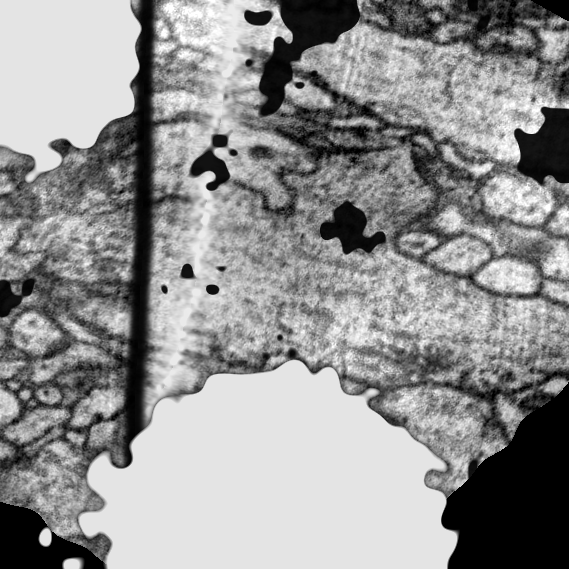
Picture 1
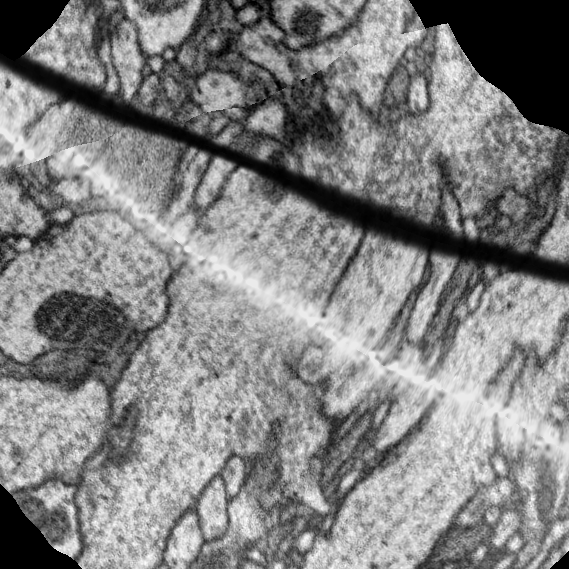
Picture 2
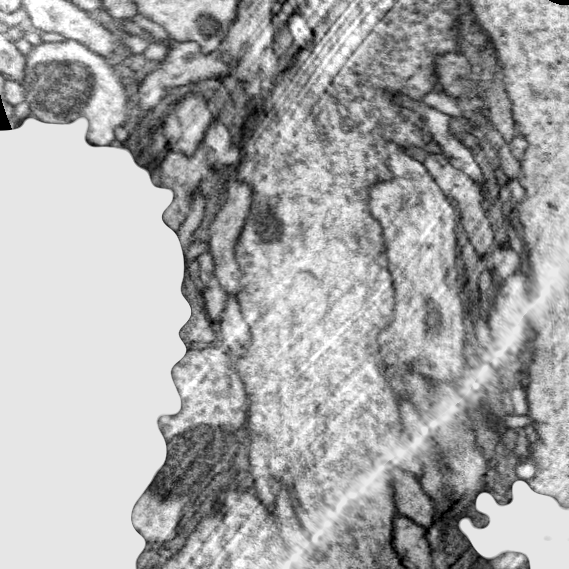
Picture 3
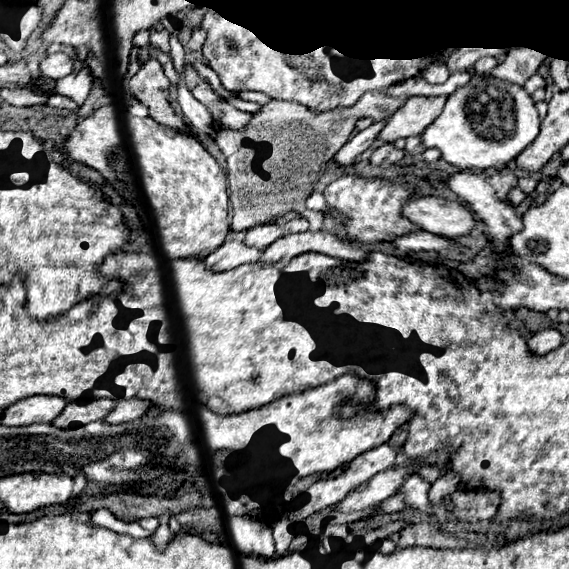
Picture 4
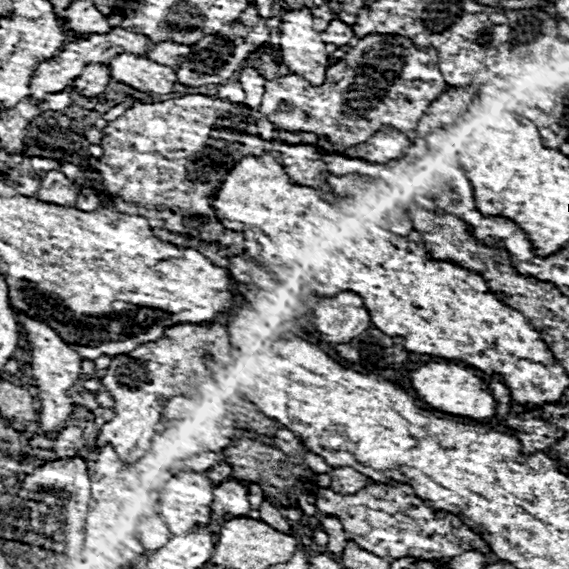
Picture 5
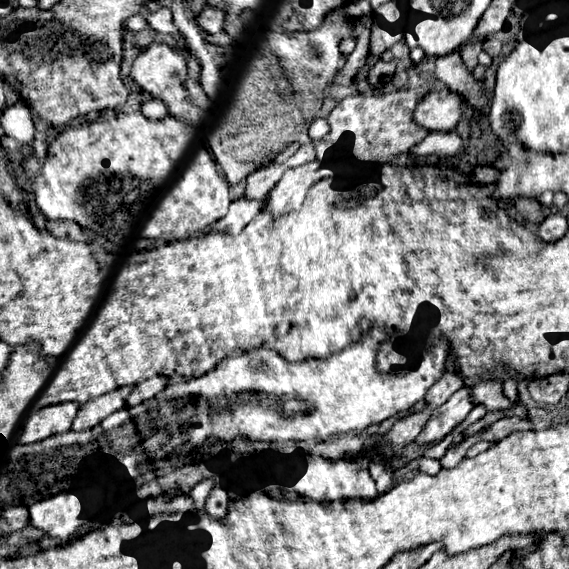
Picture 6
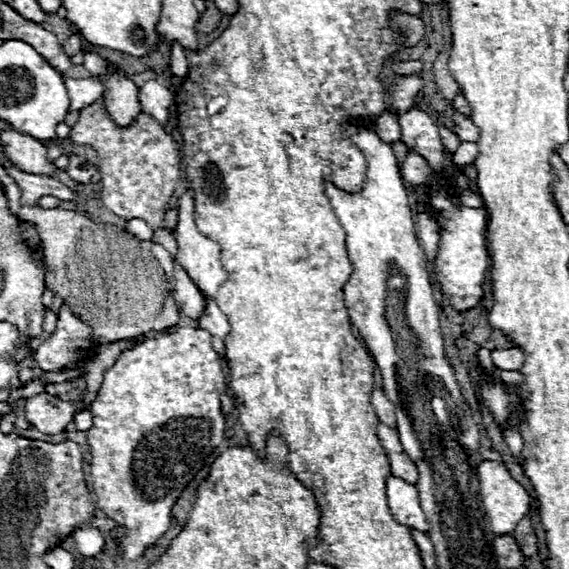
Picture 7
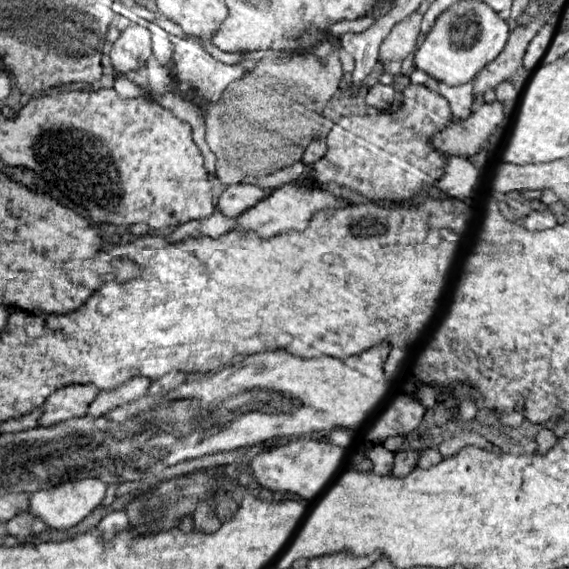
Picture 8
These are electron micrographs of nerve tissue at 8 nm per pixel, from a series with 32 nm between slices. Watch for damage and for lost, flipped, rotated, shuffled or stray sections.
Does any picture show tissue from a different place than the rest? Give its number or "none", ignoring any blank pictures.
5

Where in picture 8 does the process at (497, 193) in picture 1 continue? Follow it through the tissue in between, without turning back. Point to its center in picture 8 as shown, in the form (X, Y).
(61, 507)

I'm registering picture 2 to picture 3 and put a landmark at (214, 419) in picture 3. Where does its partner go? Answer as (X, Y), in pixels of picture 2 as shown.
(123, 309)

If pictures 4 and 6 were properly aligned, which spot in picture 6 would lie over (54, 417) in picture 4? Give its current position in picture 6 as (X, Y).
(69, 425)

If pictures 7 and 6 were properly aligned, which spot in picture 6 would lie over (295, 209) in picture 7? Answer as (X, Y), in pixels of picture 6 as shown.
(339, 295)

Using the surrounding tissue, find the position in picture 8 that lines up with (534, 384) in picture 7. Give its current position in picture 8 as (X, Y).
(182, 538)

